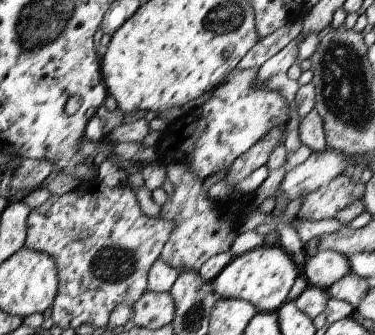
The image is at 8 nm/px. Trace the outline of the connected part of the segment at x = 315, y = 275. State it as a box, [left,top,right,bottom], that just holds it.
[303,250,351,289]

